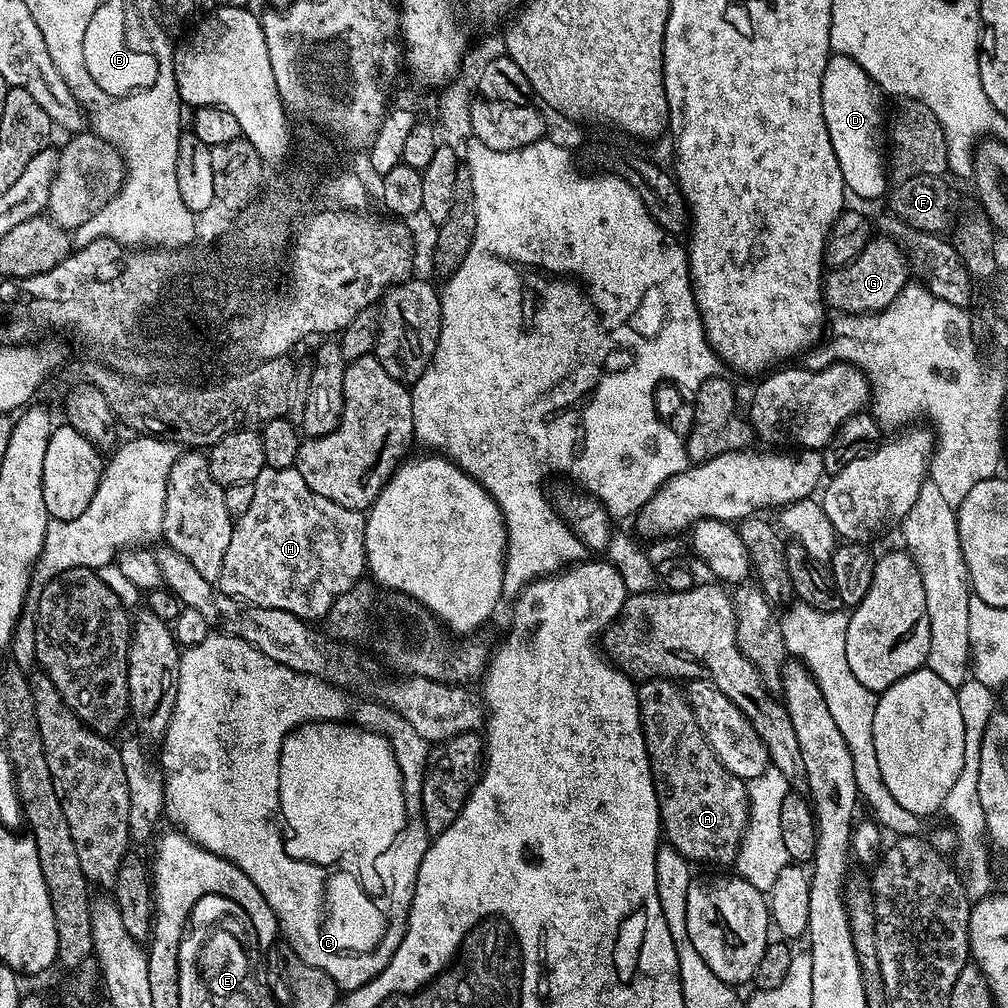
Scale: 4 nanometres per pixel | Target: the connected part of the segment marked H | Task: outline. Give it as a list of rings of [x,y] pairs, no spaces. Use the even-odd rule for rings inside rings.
[[[295,466],[288,469],[264,467],[258,478],[252,481],[250,491],[252,497],[244,513],[235,517],[230,546],[226,546],[226,558],[222,558],[222,574],[218,581],[220,591],[236,600],[243,600],[245,604],[286,610],[305,622],[323,621],[334,601],[353,587],[360,575],[365,575],[365,513],[338,506],[338,502],[330,502],[330,498],[314,494]]]

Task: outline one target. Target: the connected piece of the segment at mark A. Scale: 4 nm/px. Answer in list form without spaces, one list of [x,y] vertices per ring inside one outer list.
[[[657,678],[654,680],[639,681],[636,689],[638,694],[638,702],[640,703],[640,729],[644,732],[644,741],[646,742],[646,750],[648,751],[648,761],[650,762],[650,770],[652,771],[652,781],[656,787],[656,797],[658,798],[658,806],[660,807],[660,823],[662,825],[662,836],[667,843],[671,844],[674,850],[678,850],[678,854],[682,854],[693,865],[696,864],[728,864],[731,865],[735,861],[736,856],[740,852],[740,845],[743,842],[744,831],[747,830],[748,824],[748,786],[745,781],[738,779],[734,774],[730,774],[730,770],[726,770],[726,766],[722,766],[722,762],[714,754],[714,750],[710,746],[710,742],[706,742],[704,730],[698,726],[698,722],[694,718],[694,710],[688,701],[688,693],[675,679]]]

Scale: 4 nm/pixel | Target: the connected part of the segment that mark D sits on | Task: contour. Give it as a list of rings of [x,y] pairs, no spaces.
[[[833,55],[826,66],[826,74],[822,74],[822,118],[826,118],[826,130],[830,134],[830,146],[834,146],[834,158],[838,158],[838,170],[842,170],[842,178],[844,179],[844,187],[849,193],[852,192],[860,200],[876,200],[885,195],[890,188],[890,172],[886,167],[886,118],[884,122],[884,100],[885,93],[880,91],[879,86],[870,78],[870,74],[866,74],[866,70],[862,70],[862,66],[858,66],[858,62],[854,62],[849,56]]]

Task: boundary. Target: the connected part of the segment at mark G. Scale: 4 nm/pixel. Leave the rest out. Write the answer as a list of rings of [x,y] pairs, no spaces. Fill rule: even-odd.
[[[873,238],[851,264],[836,266],[825,275],[822,291],[824,303],[829,309],[837,308],[840,314],[880,312],[904,288],[910,280],[910,265],[903,248],[891,238]]]

